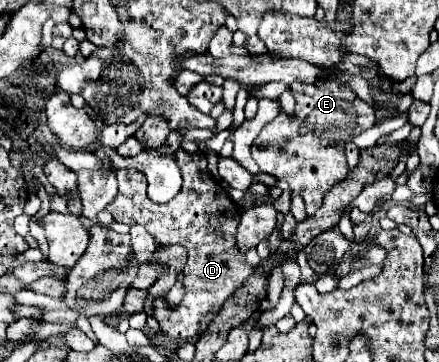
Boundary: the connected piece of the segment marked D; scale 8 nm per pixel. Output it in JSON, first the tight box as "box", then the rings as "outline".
{"box":[106,149,250,339],"outline":[[[184,149],[174,153],[174,159],[182,171],[182,189],[180,193],[164,205],[150,201],[147,195],[146,175],[138,169],[118,169],[120,191],[116,199],[106,207],[118,223],[142,225],[156,241],[158,247],[182,245],[188,249],[188,267],[184,269],[184,299],[178,307],[168,307],[164,297],[156,297],[152,311],[160,329],[174,339],[192,339],[198,333],[198,321],[204,313],[212,315],[212,309],[220,309],[226,299],[234,295],[236,289],[244,285],[244,279],[250,275],[244,253],[236,245],[236,229],[242,219],[242,209],[228,197],[222,187],[206,187],[210,183],[210,173],[206,157],[196,161]]]}

